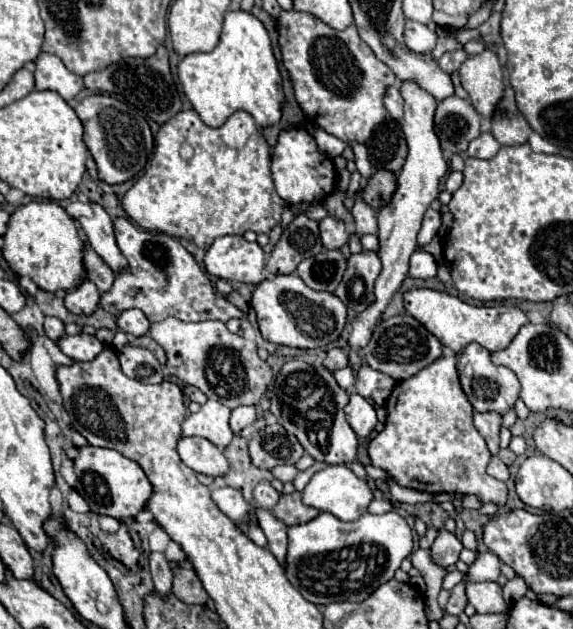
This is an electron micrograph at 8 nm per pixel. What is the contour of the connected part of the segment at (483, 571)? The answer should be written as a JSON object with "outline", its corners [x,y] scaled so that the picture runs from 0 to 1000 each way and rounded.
{"outline":[[[836,879],[832,892],[818,901],[815,909],[818,924],[867,924],[871,921],[871,889],[857,879]]]}

